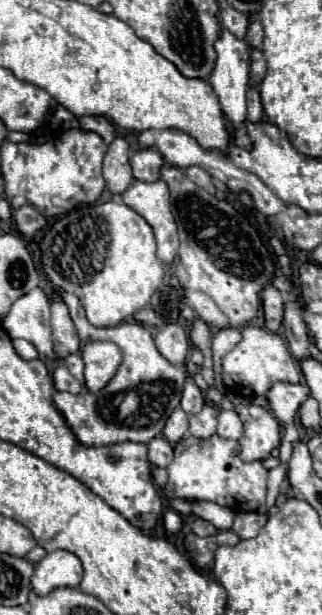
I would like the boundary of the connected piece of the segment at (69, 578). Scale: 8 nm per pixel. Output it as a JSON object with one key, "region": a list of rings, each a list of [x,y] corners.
{"region":[[[57,549],[53,553],[47,553],[45,559],[35,565],[31,585],[37,595],[47,595],[59,587],[79,587],[81,577],[81,561],[73,553]]]}

